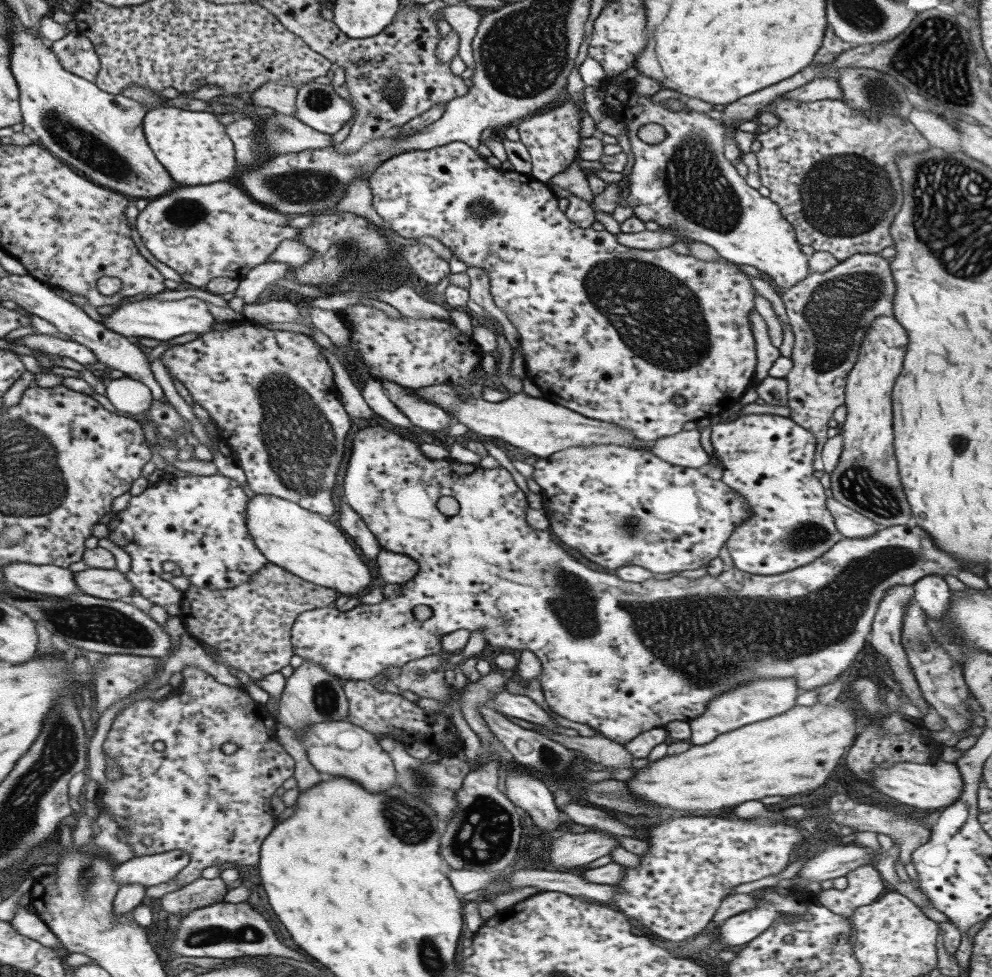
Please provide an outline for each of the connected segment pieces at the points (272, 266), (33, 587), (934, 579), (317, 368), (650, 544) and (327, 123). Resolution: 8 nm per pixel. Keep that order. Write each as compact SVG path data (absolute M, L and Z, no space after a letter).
M282 262L259 264L239 280L234 296L240 296L244 304L254 304L263 290L270 288L269 285L274 284L280 278L289 278L290 272L290 264L282 264Z
M12 562L1 568L6 581L28 592L64 598L81 593L74 581L74 572L67 568L53 564L28 564L28 562Z
M928 575L913 584L914 600L932 618L932 620L942 620L950 608L951 590L940 575Z
M248 321L232 324L228 330L205 332L204 336L199 336L193 341L177 344L166 350L160 357L164 366L168 370L170 377L174 376L188 389L190 396L195 403L206 409L210 414L215 427L219 430L219 437L233 451L236 462L246 474L245 482L256 494L274 495L284 500L299 504L302 508L315 512L323 517L330 517L336 514L336 506L332 500L332 490L338 480L338 469L344 454L346 454L346 440L352 430L351 416L344 409L342 402L339 400L339 393L336 390L334 382L334 371L332 365L322 353L322 347L316 341L304 333L282 330L269 330L262 327L262 324L249 324Z
M600 444L590 447L574 446L555 452L547 458L534 460L533 467L532 476L541 488L543 508L548 515L548 520L550 520L550 533L554 534L564 546L572 548L574 552L578 552L580 556L584 556L592 564L598 564L608 570L616 570L626 564L636 564L636 566L650 570L652 574L668 574L668 572L696 570L701 566L707 566L712 558L718 556L720 548L728 541L735 529L750 519L750 515L752 515L750 514L750 504L746 502L746 498L740 496L740 492L734 492L732 487L726 486L722 480L712 480L712 478L701 474L696 468L684 468L669 464L667 461L653 456L646 448L637 448L635 445L630 447L615 444Z
M315 81L314 83L306 83L306 85L298 88L294 106L296 106L294 116L300 122L304 122L310 128L314 128L318 132L324 132L324 134L336 134L354 116L354 107L344 98L340 97L334 91L332 85L320 84Z

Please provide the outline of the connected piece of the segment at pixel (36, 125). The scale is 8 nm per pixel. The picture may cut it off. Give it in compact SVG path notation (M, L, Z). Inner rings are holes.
M10 8L8 21L12 27L10 70L19 88L22 123L32 128L33 136L39 144L90 181L124 196L154 200L173 192L177 188L176 181L154 156L143 131L143 120L150 107L124 95L108 94L98 88L95 82L64 70L51 52L48 40L40 31L24 28L24 24L19 22L14 10Z

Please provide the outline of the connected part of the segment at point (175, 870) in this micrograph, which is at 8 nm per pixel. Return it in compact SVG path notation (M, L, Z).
M185 850L161 852L152 855L135 856L117 864L114 878L119 886L142 884L145 888L167 883L186 868L190 855Z

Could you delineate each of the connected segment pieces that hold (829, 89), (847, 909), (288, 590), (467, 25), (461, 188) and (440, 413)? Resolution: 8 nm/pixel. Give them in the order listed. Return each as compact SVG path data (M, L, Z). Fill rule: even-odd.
M814 78L808 84L784 93L780 98L796 100L797 102L812 102L815 100L838 100L842 98L842 86L838 78Z
M870 863L858 866L845 876L847 886L844 890L823 890L816 899L827 910L850 919L860 906L875 903L884 890L883 878Z
M268 562L264 568L260 568L256 574L252 574L246 584L240 584L234 589L216 590L190 585L183 592L178 616L192 637L195 636L196 639L202 640L208 648L212 648L210 651L206 648L203 649L208 656L212 656L214 662L223 664L228 669L244 672L251 680L260 680L268 674L279 672L290 664L290 658L294 655L291 630L298 615L308 610L333 606L339 595L332 588L312 584L280 566Z
M466 4L448 5L448 7L440 9L439 12L442 12L442 19L446 20L454 31L458 33L458 56L460 56L468 68L475 72L476 61L473 58L471 42L477 33L481 16Z
M451 142L450 144L444 144L444 146L439 146L436 148L430 148L430 150L412 150L412 152L404 152L398 154L398 156L393 156L388 160L385 160L380 164L380 167L376 169L371 177L368 179L369 188L372 194L372 206L376 209L376 212L384 218L387 224L400 236L404 238L422 238L422 236L430 236L430 238L436 238L440 244L443 244L450 250L458 260L462 260L466 264L467 268L470 266L474 268L482 268L488 272L490 276L490 294L495 302L495 305L504 311L504 314L509 318L510 322L514 325L514 328L518 331L519 336L519 346L524 350L524 362L525 369L527 370L527 377L533 380L540 391L542 392L543 398L545 400L551 401L553 404L558 404L559 406L568 408L578 415L587 416L587 418L598 420L604 423L609 423L631 433L637 440L637 442L648 442L656 441L660 438L665 438L666 436L673 436L678 432L683 431L683 426L687 422L698 422L700 419L711 418L717 420L717 418L724 413L730 411L737 403L740 402L744 393L747 389L754 383L755 372L756 372L756 338L754 338L754 332L752 332L752 324L750 323L750 312L754 310L756 298L756 290L752 287L752 282L750 281L750 275L744 273L740 265L736 263L731 263L726 261L726 259L718 259L713 262L706 262L703 260L698 260L690 255L678 254L674 251L673 247L662 247L659 249L644 250L636 248L626 248L624 244L618 244L616 236L608 231L594 230L590 228L578 228L574 222L570 222L566 218L565 212L558 209L559 198L553 193L553 190L549 188L548 184L542 181L536 180L532 174L521 174L516 171L503 171L501 169L496 169L488 166L486 160L474 151L474 147L471 147L465 142ZM674 398L682 398L684 404L676 404Z
M388 379L381 380L385 394L392 404L410 419L412 425L424 431L438 432L451 424L447 412L426 397L416 396L415 390L400 386Z

